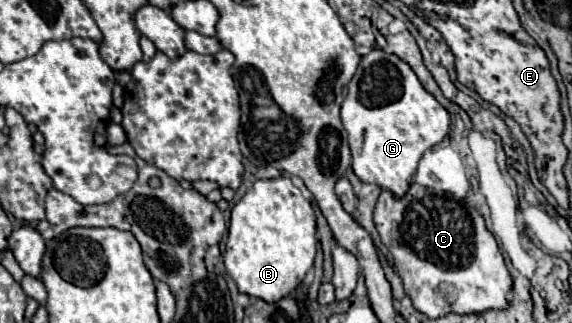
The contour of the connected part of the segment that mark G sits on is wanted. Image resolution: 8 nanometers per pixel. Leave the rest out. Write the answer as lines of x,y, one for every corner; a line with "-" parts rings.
372,50
360,60
348,84
348,94
342,102
342,124
348,132
354,174
362,182
376,184
402,198
412,184
422,154
448,134
450,116
424,90
404,60
382,50

